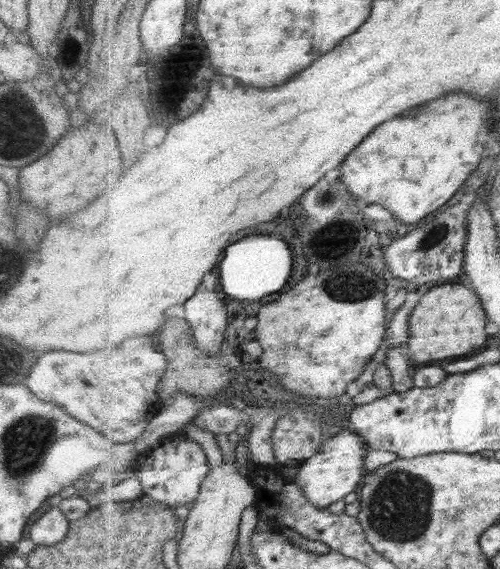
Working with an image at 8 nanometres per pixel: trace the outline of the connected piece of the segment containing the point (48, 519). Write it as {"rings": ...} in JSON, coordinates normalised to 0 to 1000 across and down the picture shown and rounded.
{"rings":[[[116,889],[100,895],[80,907],[56,931],[56,946],[80,961],[94,961],[120,953],[136,935],[136,917]]]}

